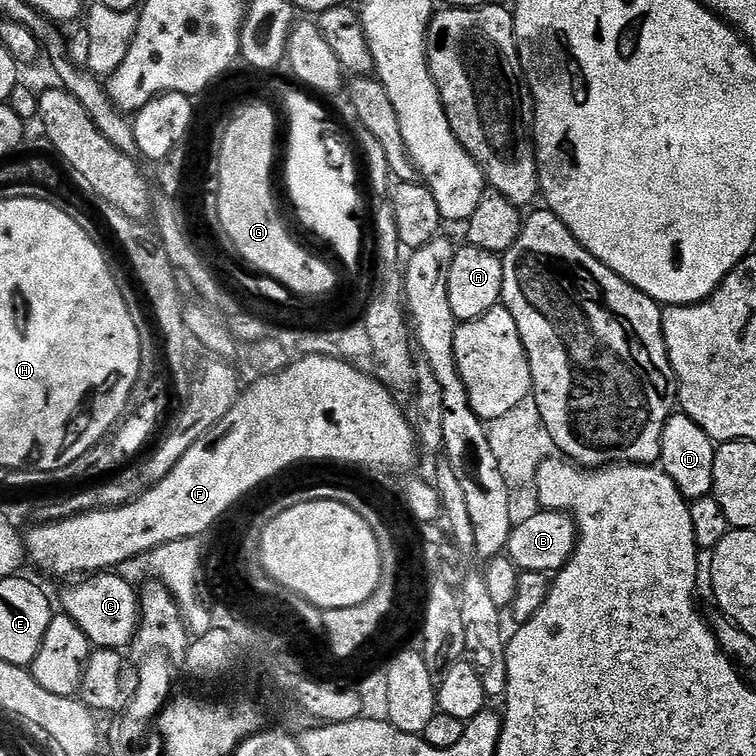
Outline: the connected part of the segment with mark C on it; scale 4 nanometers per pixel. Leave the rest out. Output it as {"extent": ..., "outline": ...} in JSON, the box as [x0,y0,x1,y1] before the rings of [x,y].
{"extent":[63,574,140,650],"outline":[[[92,574],[87,578],[77,579],[64,592],[63,615],[74,618],[88,641],[96,648],[114,648],[124,650],[131,645],[136,637],[136,630],[140,622],[140,598],[137,589],[130,582],[124,582],[117,574]]]}

